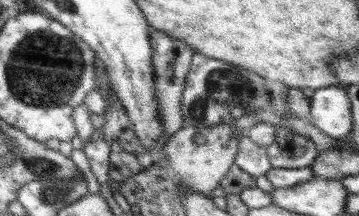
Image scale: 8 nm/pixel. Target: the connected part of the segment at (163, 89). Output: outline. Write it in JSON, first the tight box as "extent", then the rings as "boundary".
{"extent":[149,27,196,144],"boundary":[[[150,27],[149,33],[150,43],[152,44],[153,85],[160,106],[160,115],[166,120],[161,142],[166,144],[168,139],[182,128],[182,112],[180,112],[180,106],[185,80],[190,70],[191,59],[196,54],[196,51],[188,47],[186,43],[168,37],[165,32],[160,32]]]}

